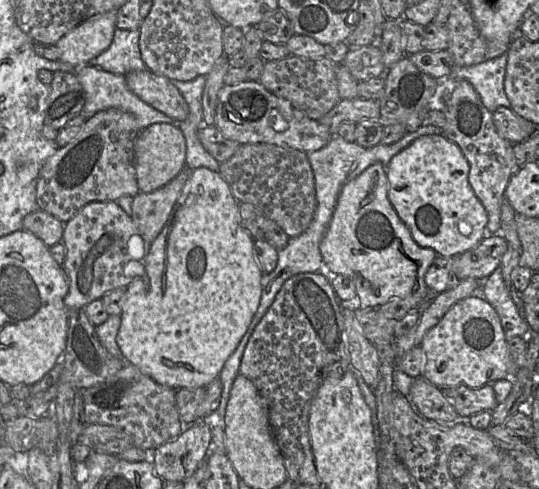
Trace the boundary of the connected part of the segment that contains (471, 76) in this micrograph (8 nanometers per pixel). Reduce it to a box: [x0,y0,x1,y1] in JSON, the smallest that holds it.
[454,53,510,112]

